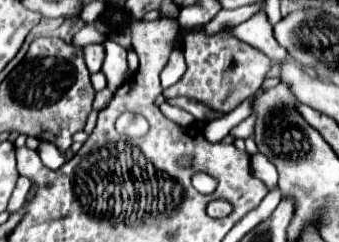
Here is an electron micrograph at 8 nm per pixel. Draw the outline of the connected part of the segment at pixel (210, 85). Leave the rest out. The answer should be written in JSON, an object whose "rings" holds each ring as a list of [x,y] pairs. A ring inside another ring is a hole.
{"rings":[[[232,26],[222,28],[212,36],[204,30],[184,30],[180,48],[188,68],[174,86],[164,90],[164,98],[170,100],[174,96],[190,96],[218,114],[226,114],[240,106],[246,98],[254,96],[262,88],[262,82],[272,68],[272,60],[264,52],[232,36]]]}

